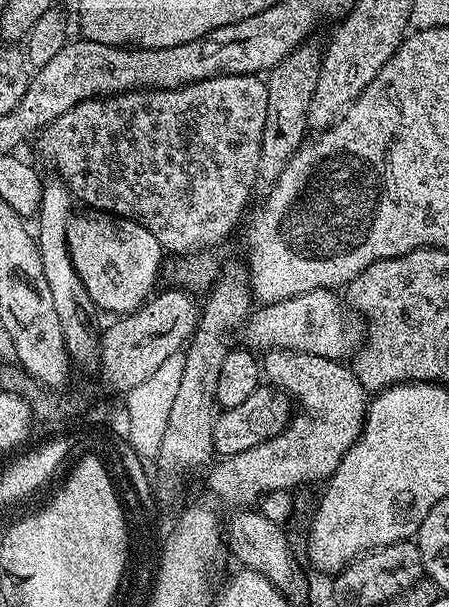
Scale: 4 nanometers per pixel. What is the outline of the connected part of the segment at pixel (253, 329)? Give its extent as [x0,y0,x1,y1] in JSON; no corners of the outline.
[244,290,365,360]

